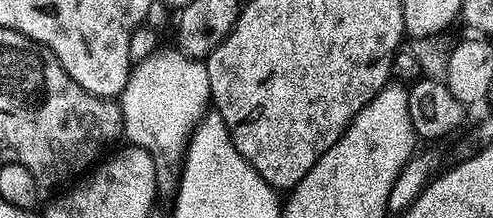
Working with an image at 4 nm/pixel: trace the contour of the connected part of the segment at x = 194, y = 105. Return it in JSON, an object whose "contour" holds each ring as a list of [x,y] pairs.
{"contour":[[[160,49],[146,60],[137,62],[128,83],[118,98],[123,136],[152,155],[156,164],[159,194],[171,196],[177,188],[178,168],[185,157],[191,131],[207,112],[211,93],[208,71],[203,60],[184,57],[177,49]]]}

